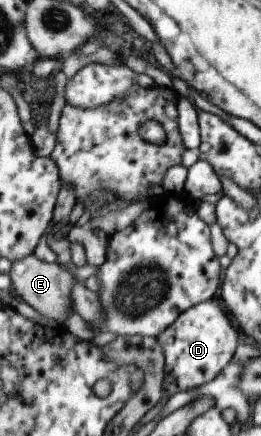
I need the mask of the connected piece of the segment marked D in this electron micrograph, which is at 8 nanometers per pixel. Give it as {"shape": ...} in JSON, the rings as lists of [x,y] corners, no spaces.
{"shape":[[[213,299],[191,306],[179,314],[155,340],[164,358],[164,377],[161,390],[166,395],[171,392],[187,391],[207,384],[217,376],[231,360],[235,346],[241,341],[241,335],[231,326],[231,319],[225,314],[219,303]]]}

